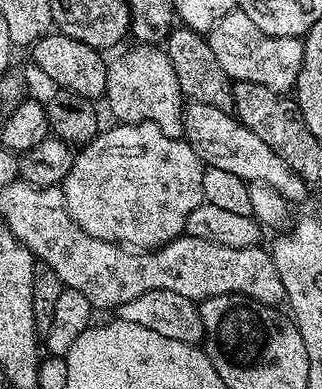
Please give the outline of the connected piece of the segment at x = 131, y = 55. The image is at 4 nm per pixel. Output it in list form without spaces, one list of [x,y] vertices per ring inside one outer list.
[[[137,43],[133,47],[108,62],[104,100],[109,101],[109,109],[118,122],[138,125],[140,121],[150,121],[163,135],[181,137],[185,127],[183,94],[168,52],[156,44]]]

